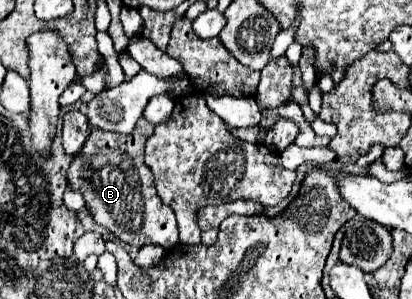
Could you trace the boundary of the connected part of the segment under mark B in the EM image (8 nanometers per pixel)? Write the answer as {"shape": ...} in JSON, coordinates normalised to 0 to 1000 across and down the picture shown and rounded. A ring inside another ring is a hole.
{"shape":[[[340,395],[330,435],[345,441],[296,455],[223,428],[194,515],[184,515],[165,562],[165,622],[204,656],[209,696],[218,702],[228,742],[267,769],[296,809],[330,829],[388,816],[413,836],[413,823],[432,816],[422,702],[388,669],[374,629],[374,589],[364,562],[350,555],[350,482],[359,455],[369,455],[374,421]]]}

